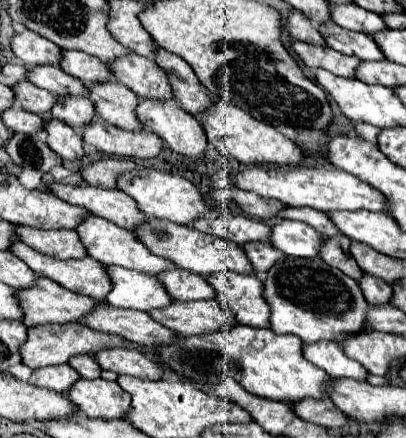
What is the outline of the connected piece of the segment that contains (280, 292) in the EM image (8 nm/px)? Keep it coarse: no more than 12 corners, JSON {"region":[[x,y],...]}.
{"region":[[320,258],[264,276],[270,330],[302,342],[366,328],[356,280]]}

